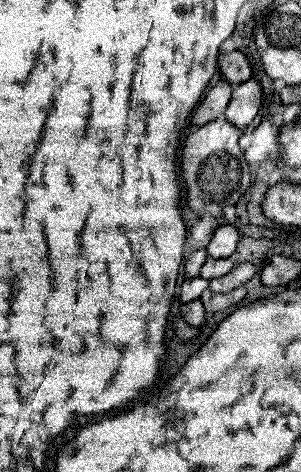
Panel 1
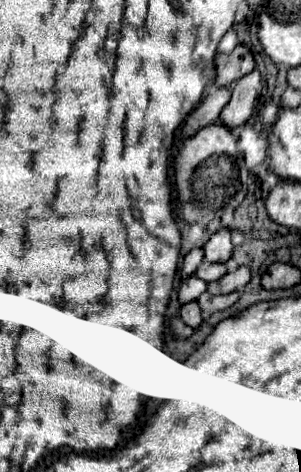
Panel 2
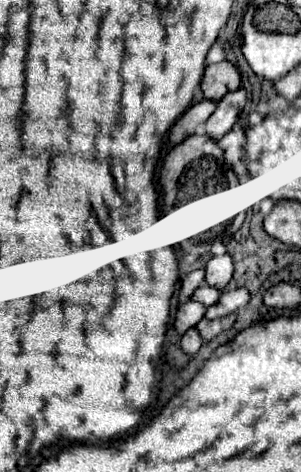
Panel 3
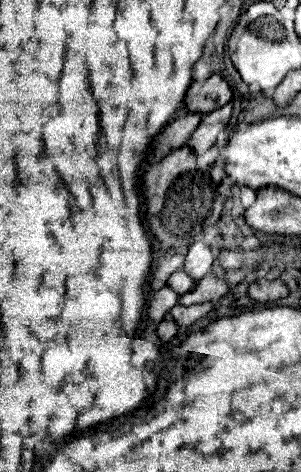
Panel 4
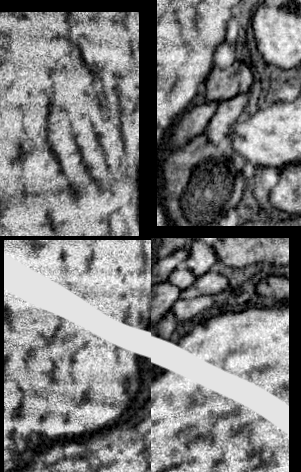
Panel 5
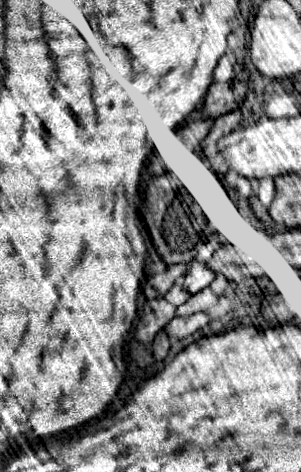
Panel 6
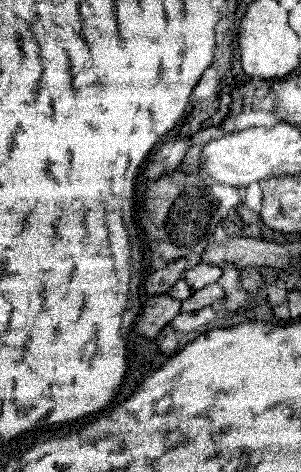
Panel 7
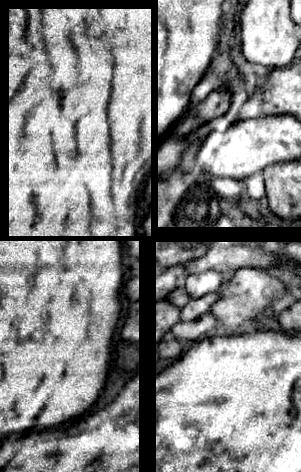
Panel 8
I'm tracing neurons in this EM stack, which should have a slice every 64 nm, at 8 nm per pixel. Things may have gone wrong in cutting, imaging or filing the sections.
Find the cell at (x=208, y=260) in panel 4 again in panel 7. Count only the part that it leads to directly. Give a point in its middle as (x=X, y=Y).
(x=205, y=274)

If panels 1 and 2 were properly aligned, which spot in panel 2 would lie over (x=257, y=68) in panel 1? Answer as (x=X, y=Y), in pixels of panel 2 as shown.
(x=262, y=53)

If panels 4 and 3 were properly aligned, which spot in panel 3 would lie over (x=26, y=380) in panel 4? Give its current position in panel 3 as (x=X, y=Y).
(x=13, y=381)

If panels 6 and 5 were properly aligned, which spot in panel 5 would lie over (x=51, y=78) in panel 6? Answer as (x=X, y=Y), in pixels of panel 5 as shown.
(x=51, y=73)

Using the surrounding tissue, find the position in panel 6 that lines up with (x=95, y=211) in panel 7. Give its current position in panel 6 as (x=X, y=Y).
(x=93, y=213)

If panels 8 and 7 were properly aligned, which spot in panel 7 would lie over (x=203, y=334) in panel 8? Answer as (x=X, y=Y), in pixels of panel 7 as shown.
(x=198, y=329)

